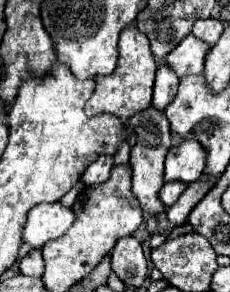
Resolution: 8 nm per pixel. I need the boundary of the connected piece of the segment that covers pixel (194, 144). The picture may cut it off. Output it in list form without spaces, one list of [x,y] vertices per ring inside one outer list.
[[[183,141],[171,147],[165,159],[165,181],[193,183],[203,175],[207,153],[199,141]]]

